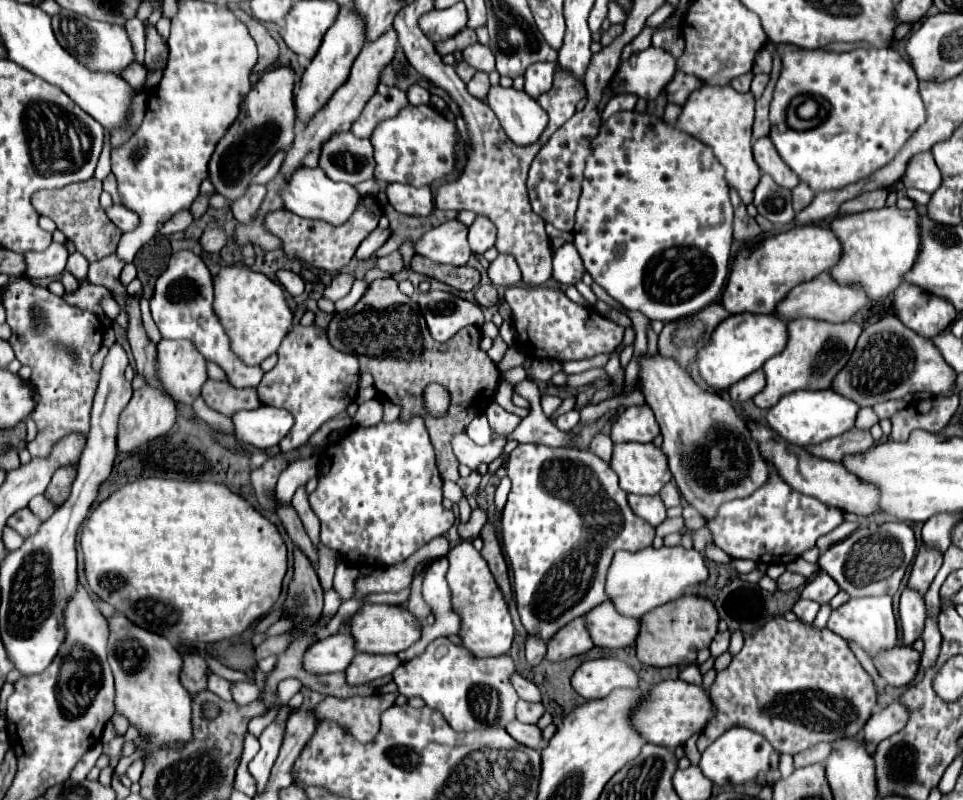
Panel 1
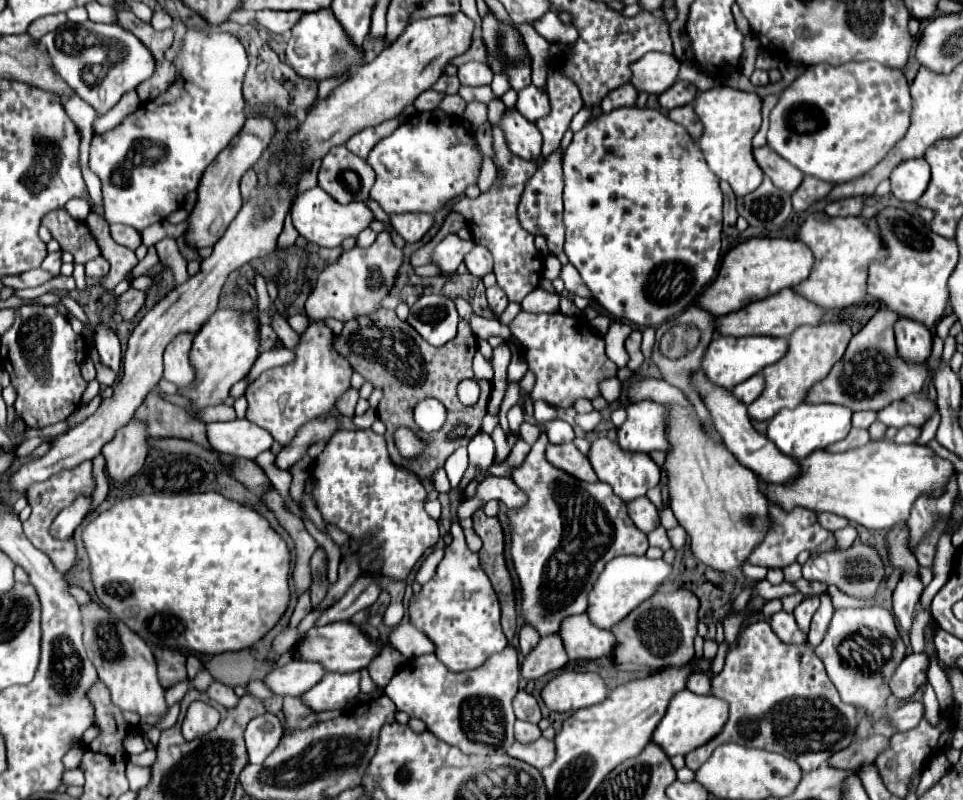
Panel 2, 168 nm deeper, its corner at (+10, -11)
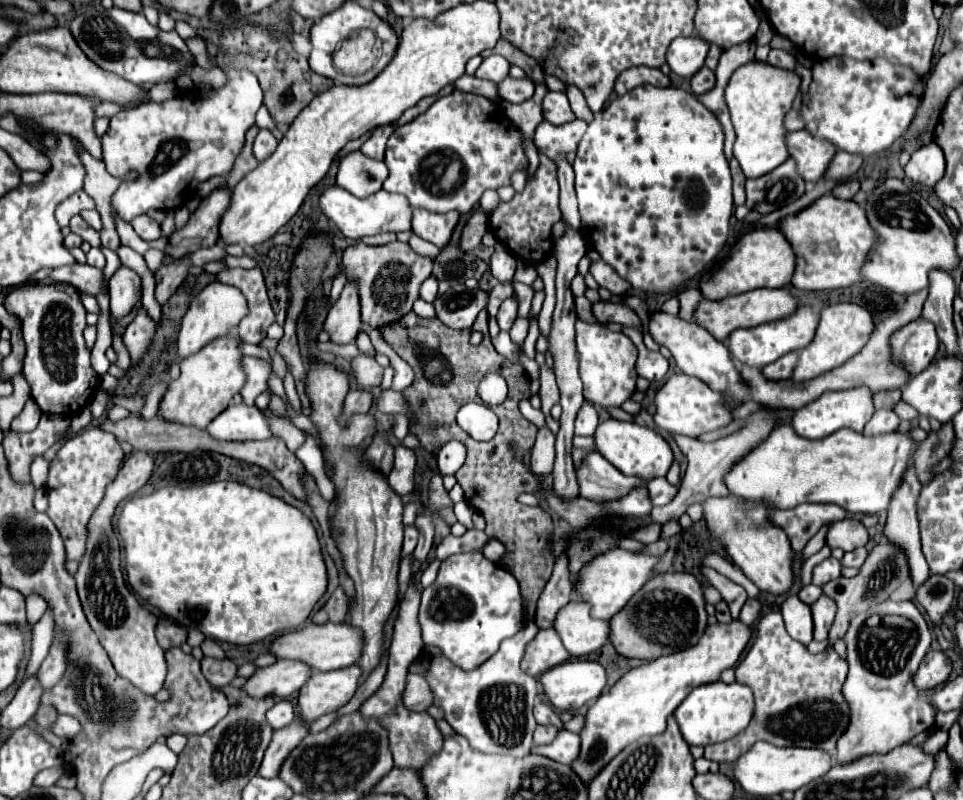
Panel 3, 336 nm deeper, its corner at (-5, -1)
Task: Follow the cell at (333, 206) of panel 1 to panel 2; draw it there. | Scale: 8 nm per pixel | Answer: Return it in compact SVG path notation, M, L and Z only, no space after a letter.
M314 187L296 199L296 203L292 207L292 221L302 237L306 237L308 241L312 241L320 247L334 249L334 247L340 247L344 239L356 237L360 231L370 227L370 223L374 221L374 215L364 201L340 205L328 193L324 193L320 187Z

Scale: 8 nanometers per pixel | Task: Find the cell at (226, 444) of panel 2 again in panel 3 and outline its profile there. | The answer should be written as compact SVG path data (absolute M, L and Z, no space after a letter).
M229 405L219 417L215 417L207 431L215 439L223 441L247 441L247 439L269 439L273 437L269 419L255 405Z

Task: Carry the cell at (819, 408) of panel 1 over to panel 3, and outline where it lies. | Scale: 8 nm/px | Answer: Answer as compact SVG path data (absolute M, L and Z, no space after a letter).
M849 389L849 391L831 391L831 393L823 393L823 397L815 399L813 403L805 405L803 409L797 409L793 419L791 419L791 427L795 429L795 433L799 437L805 439L823 439L831 433L835 433L841 427L849 427L853 431L863 431L865 423L871 419L873 415L873 401L871 401L871 391L869 389Z

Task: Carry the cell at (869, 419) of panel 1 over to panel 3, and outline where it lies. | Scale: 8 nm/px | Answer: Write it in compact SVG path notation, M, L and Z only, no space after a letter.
M891 391L891 393L875 393L873 395L873 405L875 409L893 409L901 399L901 391Z

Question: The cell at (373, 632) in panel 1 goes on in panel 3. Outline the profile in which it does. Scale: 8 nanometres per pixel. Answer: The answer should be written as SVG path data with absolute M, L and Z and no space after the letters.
M327 621L323 625L309 623L299 631L285 633L271 645L271 653L277 655L277 659L299 659L319 671L333 671L355 665L361 659L361 651L363 651L363 633L361 629L357 629L347 621L341 623Z

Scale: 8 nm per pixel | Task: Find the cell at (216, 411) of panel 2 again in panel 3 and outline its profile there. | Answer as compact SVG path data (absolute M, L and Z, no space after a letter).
M245 357L243 359L247 365L247 385L243 387L243 399L247 405L253 405L253 399L267 389L267 377L271 373L271 363L255 359L255 357Z

